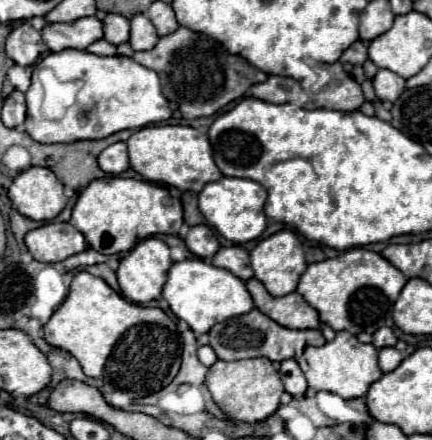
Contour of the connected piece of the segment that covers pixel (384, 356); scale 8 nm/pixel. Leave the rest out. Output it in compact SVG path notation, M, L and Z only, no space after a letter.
M384 347L380 351L380 357L378 357L378 365L382 369L382 373L388 373L388 371L394 371L402 361L402 355L398 349L394 347Z

